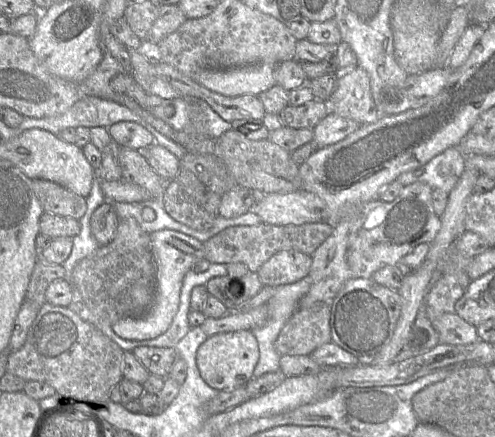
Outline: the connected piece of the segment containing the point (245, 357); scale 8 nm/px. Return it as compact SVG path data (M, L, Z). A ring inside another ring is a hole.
M250 330L220 333L210 336L197 350L196 363L202 379L218 391L231 391L245 384L253 377L259 360L259 347Z

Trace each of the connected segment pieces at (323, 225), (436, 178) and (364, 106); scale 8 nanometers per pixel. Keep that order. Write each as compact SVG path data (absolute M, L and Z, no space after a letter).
M326 222L305 223L297 226L264 223L253 226L233 226L222 230L203 243L203 258L211 264L243 263L249 271L257 273L267 260L281 251L295 250L311 256L332 234L333 228Z
M449 147L422 167L402 173L396 181L403 186L422 182L449 195L465 169L465 158L458 147Z
M359 66L339 77L328 105L330 112L352 119L361 126L374 123L380 117L372 96L370 77Z

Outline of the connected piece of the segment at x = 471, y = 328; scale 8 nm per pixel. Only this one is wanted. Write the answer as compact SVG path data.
M445 313L431 322L440 342L452 345L467 345L479 340L476 326L466 322L457 313Z

